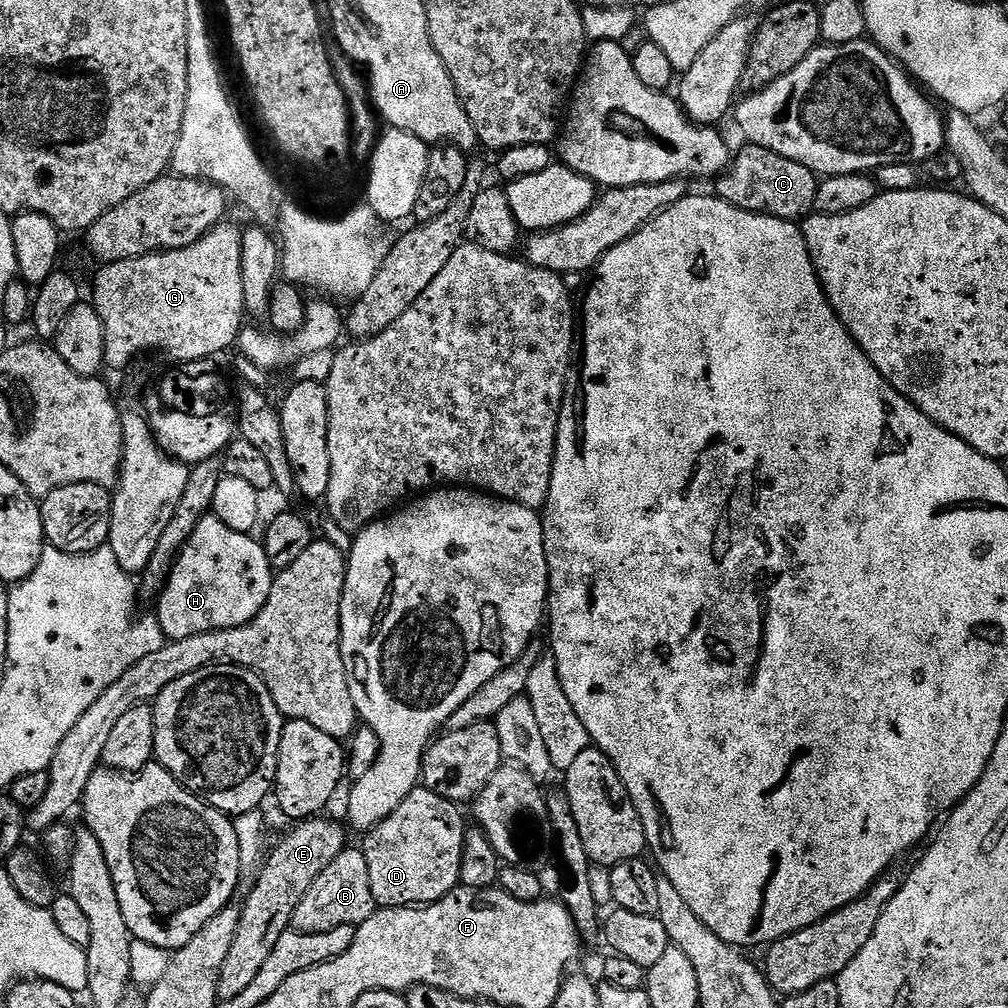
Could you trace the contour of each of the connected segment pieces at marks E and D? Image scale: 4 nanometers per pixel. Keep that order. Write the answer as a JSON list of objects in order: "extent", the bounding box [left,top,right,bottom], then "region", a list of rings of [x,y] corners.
[{"extent":[218,818,349,1000],"region":[[[313,818],[301,820],[286,836],[276,844],[276,849],[267,853],[266,859],[255,877],[252,889],[248,897],[242,900],[240,921],[238,922],[238,934],[230,946],[230,954],[226,954],[226,962],[220,971],[218,982],[218,994],[221,1000],[235,998],[241,990],[246,990],[262,970],[266,958],[274,951],[274,942],[282,938],[282,934],[292,928],[294,910],[298,902],[314,886],[318,874],[338,858],[344,849],[349,847],[349,833],[345,825],[336,820],[324,820],[325,818]]]},{"extent":[362,786,466,908],"region":[[[417,786],[413,792],[406,794],[402,806],[390,814],[378,826],[363,837],[362,851],[366,858],[366,867],[370,870],[370,890],[377,905],[381,908],[411,908],[438,902],[446,894],[453,892],[460,884],[462,870],[462,846],[466,823],[461,805],[434,794],[434,790]]]}]

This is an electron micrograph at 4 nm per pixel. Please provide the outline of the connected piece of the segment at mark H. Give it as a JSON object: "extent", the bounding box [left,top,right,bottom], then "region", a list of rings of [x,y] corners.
{"extent":[154,514,273,640],"region":[[[211,514],[202,516],[155,601],[154,615],[168,640],[237,628],[249,624],[266,606],[273,579],[272,564],[255,535],[230,530]]]}

